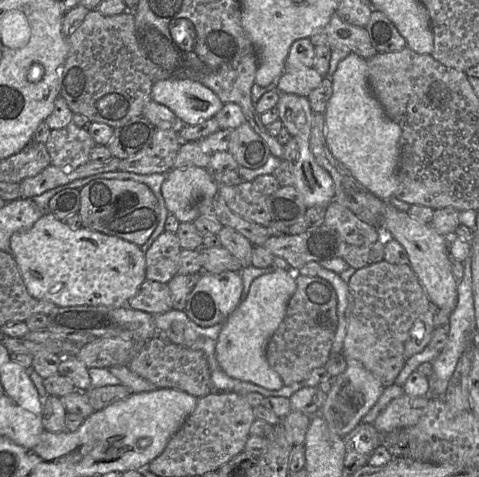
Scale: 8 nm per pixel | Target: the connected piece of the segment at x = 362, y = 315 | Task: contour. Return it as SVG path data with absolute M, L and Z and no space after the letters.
M383 260L356 269L348 281L344 358L359 361L384 388L395 384L405 365L404 350L410 330L431 303L409 264L396 265Z

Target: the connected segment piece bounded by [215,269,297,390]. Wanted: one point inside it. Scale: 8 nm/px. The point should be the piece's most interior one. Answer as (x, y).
(241, 347)

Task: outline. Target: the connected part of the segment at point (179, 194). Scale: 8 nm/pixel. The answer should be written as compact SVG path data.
M190 166L169 170L161 192L167 209L180 223L193 222L198 216L197 202L203 196L215 196L219 186L206 168Z

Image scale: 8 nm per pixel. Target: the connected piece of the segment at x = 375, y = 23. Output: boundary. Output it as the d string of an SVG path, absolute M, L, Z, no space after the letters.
M381 11L371 13L365 29L372 45L379 53L396 52L407 46L405 38Z

